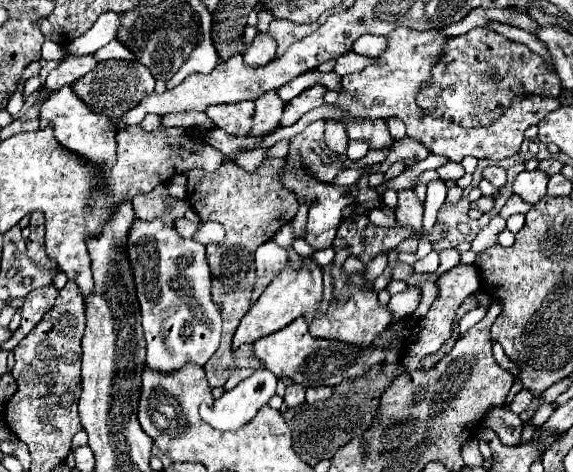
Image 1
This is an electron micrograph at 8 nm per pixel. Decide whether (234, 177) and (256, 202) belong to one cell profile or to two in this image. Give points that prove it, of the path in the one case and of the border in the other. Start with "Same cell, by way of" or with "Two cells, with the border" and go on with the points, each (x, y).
Same cell, by way of (245, 190)

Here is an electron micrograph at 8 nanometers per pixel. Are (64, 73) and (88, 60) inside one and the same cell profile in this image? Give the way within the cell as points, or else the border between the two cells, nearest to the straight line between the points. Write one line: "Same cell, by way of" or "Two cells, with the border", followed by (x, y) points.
Same cell, by way of (78, 69)

